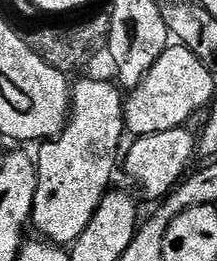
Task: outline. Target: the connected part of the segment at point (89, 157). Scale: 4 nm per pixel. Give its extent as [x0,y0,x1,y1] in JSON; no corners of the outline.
[32,79,125,245]

